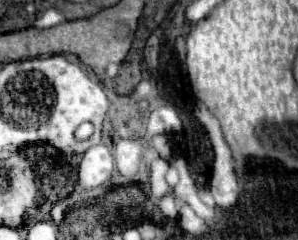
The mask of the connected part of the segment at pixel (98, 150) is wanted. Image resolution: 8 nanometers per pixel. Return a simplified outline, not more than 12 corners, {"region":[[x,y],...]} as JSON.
{"region":[[104,143],[84,153],[78,183],[86,189],[112,179],[114,155]]}

